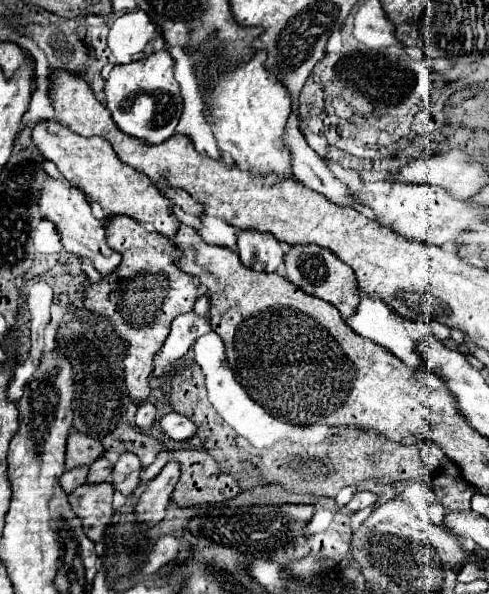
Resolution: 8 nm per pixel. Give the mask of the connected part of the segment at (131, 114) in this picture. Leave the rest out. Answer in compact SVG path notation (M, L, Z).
M169 50L153 52L141 60L129 64L117 64L105 82L105 106L111 110L117 126L129 136L137 136L149 144L159 144L167 140L179 122L183 100L179 94L179 84L173 76L175 60Z

